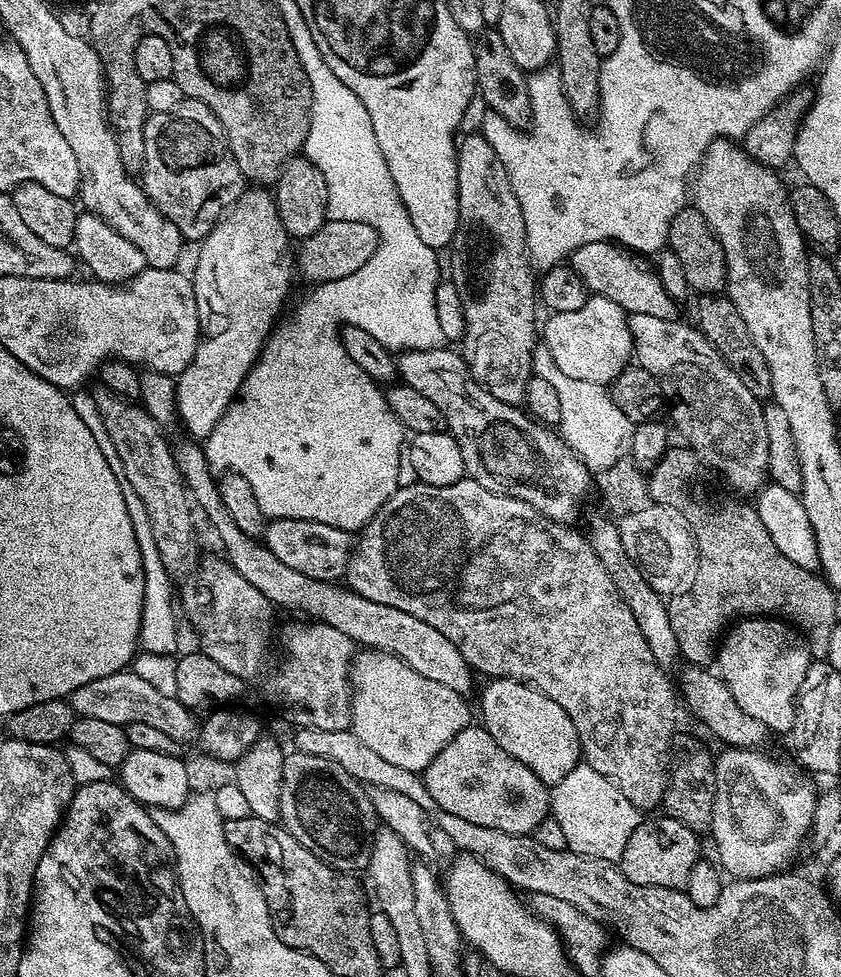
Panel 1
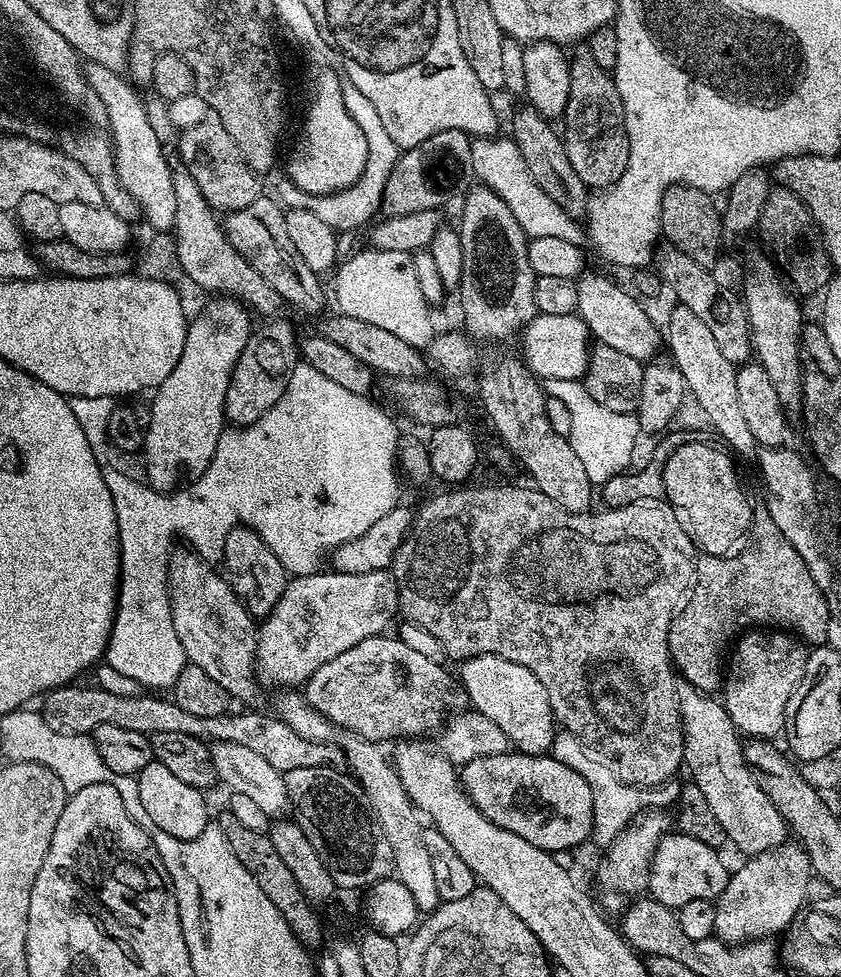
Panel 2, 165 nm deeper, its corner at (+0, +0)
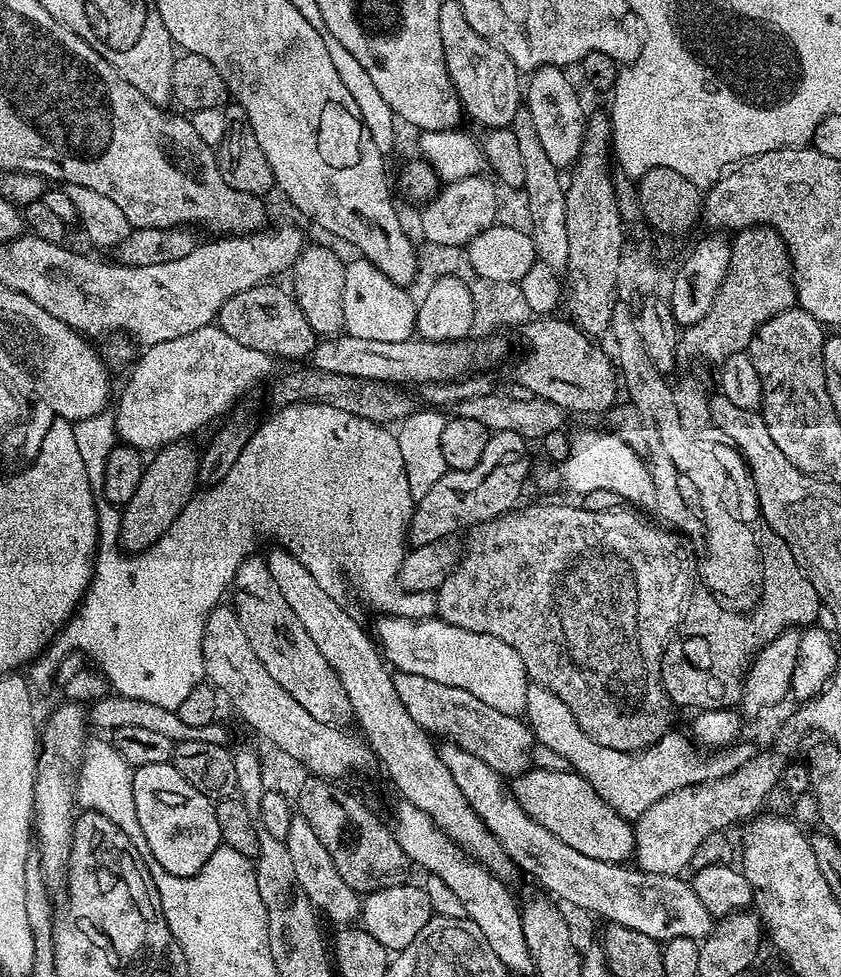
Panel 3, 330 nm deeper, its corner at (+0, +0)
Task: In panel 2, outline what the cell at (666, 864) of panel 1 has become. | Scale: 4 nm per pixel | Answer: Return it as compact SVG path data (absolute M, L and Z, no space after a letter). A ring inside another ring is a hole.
M679 830L669 831L660 839L658 850L654 850L654 858L648 867L647 891L651 899L673 910L698 899L715 901L726 889L730 875L730 868L724 865L720 855L717 849L706 846L706 842L698 842L698 838L690 838Z

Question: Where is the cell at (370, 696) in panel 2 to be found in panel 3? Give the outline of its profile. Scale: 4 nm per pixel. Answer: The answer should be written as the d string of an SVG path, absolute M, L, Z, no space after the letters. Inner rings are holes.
M396 672L392 681L398 698L402 698L402 706L406 706L410 718L414 718L425 732L436 738L444 736L440 738L457 744L462 750L470 750L474 758L482 758L482 762L499 772L501 777L515 778L528 771L534 737L520 716L502 714L502 710L486 706L482 698L474 698L474 694L458 690L458 686L442 686L442 682L422 678L422 674Z

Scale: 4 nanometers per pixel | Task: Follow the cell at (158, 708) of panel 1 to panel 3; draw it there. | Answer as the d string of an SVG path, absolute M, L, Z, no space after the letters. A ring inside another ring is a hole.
M293 815L290 831L283 842L286 850L290 850L291 860L294 861L296 885L304 891L317 913L321 917L329 916L336 926L355 925L361 919L361 893L346 886L346 882L342 882L342 874L338 874L338 866L334 866L334 858L330 858L326 846L322 846L318 834L314 834L310 822L306 822L304 816Z

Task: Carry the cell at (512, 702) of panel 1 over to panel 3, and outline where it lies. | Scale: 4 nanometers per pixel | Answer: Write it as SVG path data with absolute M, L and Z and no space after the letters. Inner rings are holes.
M386 614L380 620L374 636L385 661L396 672L422 674L422 678L442 682L442 686L458 686L458 690L466 690L474 694L474 698L482 698L486 706L494 706L494 710L502 710L502 714L520 716L523 713L526 706L526 690L530 683L528 671L522 658L518 658L518 650L514 650L514 646L506 646L502 638L494 638L490 634L474 630L462 630L462 626L450 626L450 622L439 618L410 620Z

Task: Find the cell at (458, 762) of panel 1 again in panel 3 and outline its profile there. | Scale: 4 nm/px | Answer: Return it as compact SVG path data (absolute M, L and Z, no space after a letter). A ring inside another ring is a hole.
M529 767L527 772L521 772L511 781L510 792L516 797L518 806L522 806L538 826L544 826L554 838L586 854L586 858L624 864L627 856L629 859L633 855L636 847L633 825L619 816L578 773Z

